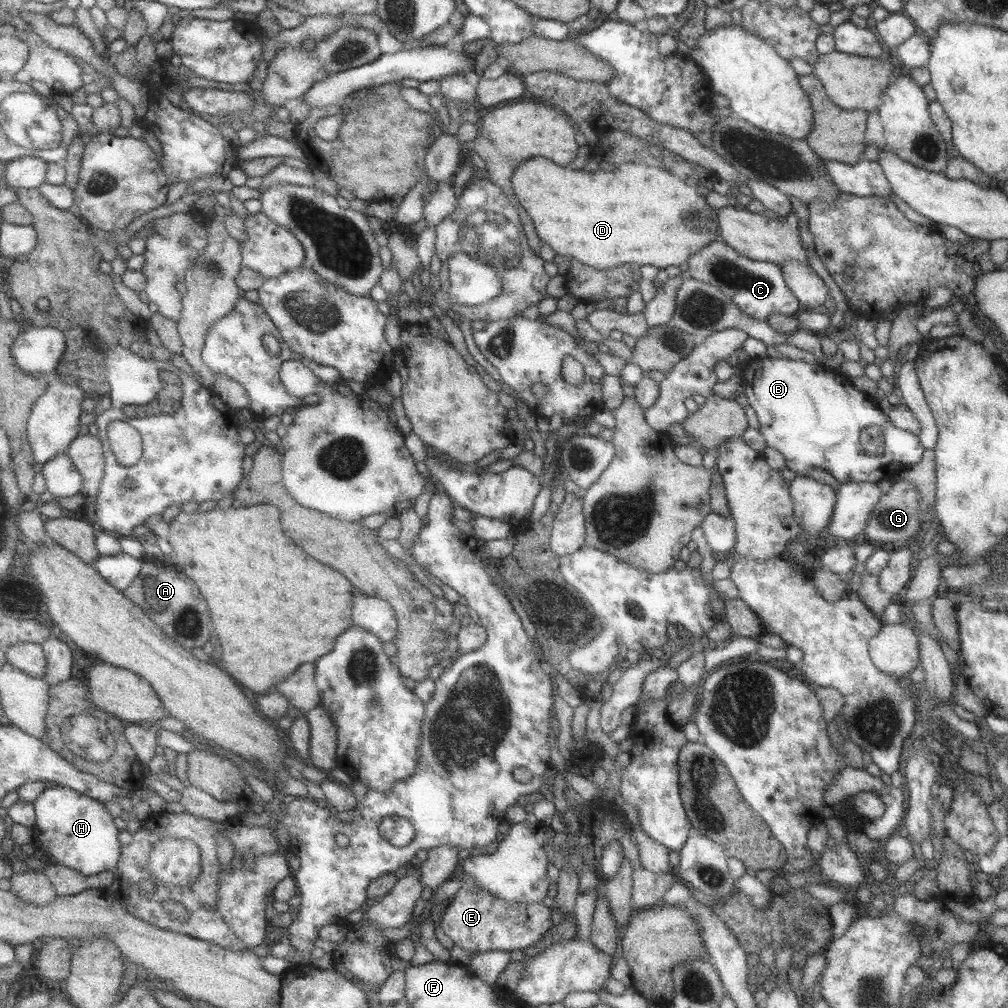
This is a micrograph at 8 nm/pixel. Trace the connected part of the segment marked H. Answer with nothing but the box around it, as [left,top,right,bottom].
[33,784,123,877]

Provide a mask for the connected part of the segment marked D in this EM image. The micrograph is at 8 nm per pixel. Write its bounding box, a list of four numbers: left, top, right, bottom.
[512,156,719,270]

